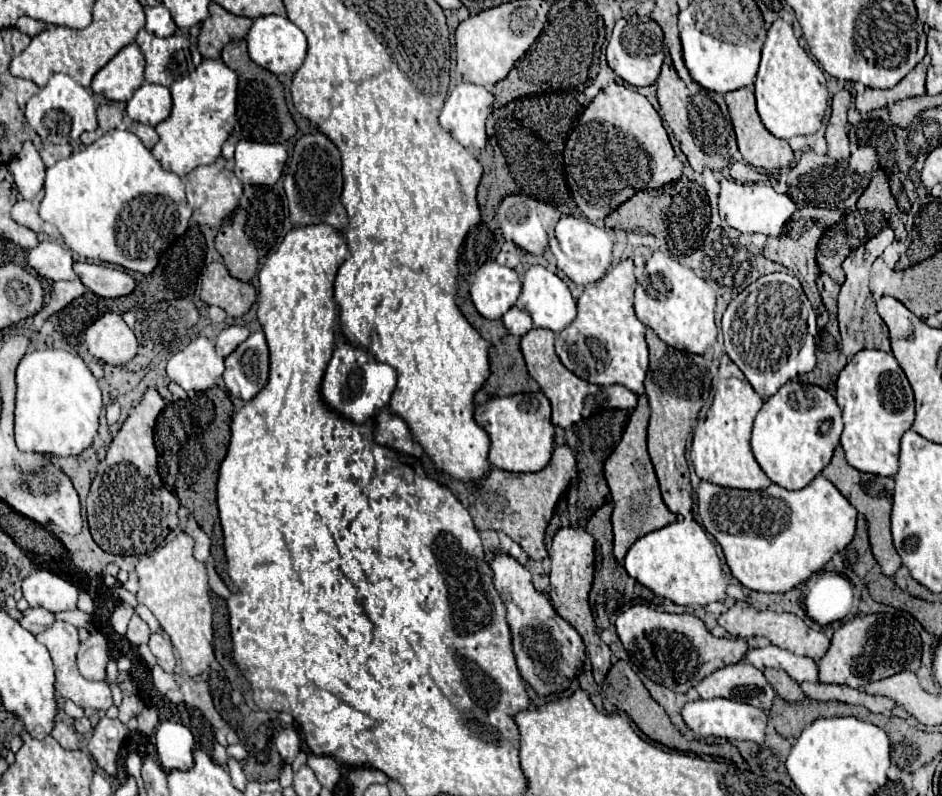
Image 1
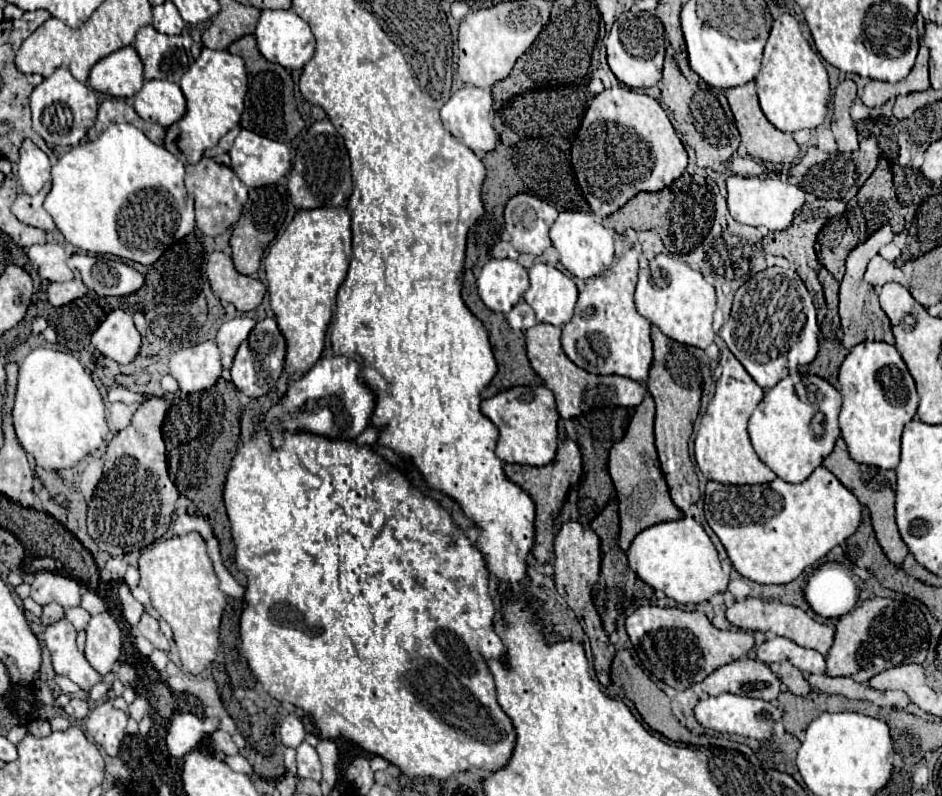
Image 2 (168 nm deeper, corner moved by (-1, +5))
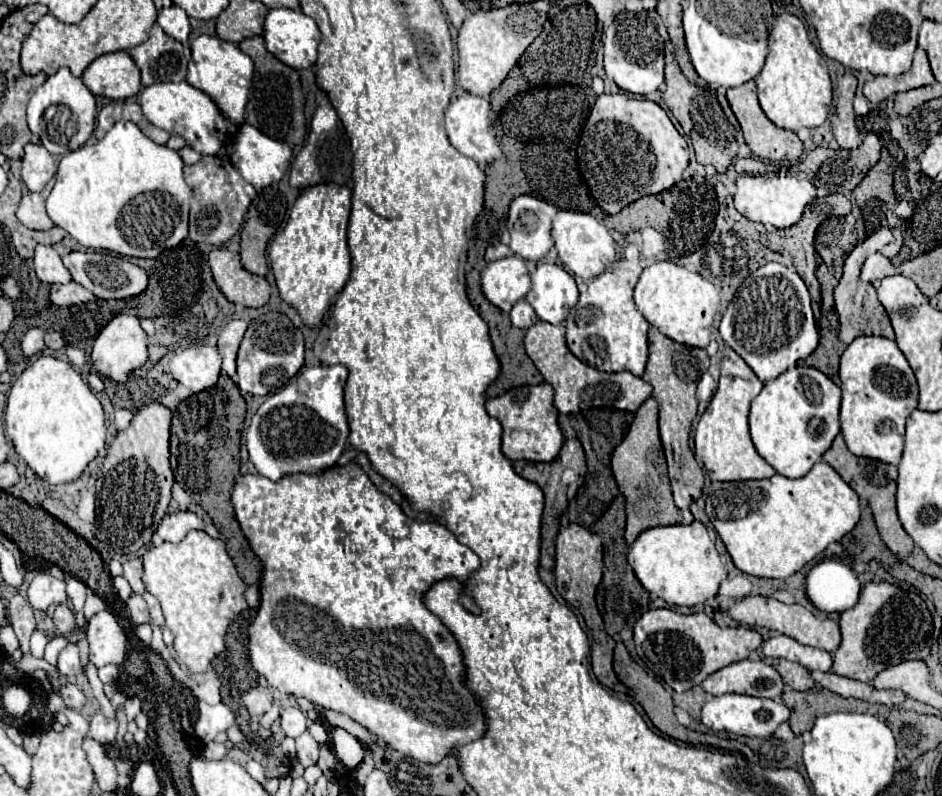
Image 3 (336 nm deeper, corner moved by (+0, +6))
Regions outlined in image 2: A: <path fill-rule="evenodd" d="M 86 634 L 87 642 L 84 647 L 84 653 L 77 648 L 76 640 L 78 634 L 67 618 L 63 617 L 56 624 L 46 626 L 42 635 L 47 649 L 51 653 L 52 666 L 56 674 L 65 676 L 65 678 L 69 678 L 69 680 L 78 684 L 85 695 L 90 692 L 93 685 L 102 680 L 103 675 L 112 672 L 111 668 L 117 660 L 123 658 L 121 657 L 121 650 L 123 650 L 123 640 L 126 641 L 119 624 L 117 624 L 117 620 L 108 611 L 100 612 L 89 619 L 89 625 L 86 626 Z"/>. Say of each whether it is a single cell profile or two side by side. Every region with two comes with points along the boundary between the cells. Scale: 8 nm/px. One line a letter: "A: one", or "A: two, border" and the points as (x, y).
A: two, border (84, 653), (86, 661), (102, 675)

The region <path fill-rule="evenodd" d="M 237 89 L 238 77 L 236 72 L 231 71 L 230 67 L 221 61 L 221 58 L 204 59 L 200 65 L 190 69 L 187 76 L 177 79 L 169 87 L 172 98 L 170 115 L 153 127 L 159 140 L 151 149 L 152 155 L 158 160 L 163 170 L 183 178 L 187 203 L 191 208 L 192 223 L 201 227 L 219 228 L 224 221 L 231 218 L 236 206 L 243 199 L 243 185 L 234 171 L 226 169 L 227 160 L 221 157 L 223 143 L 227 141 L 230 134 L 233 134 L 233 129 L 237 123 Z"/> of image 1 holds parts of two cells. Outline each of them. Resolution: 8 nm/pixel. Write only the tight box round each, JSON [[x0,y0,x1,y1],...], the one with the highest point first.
[[151,59,238,178],[183,157,243,228]]

